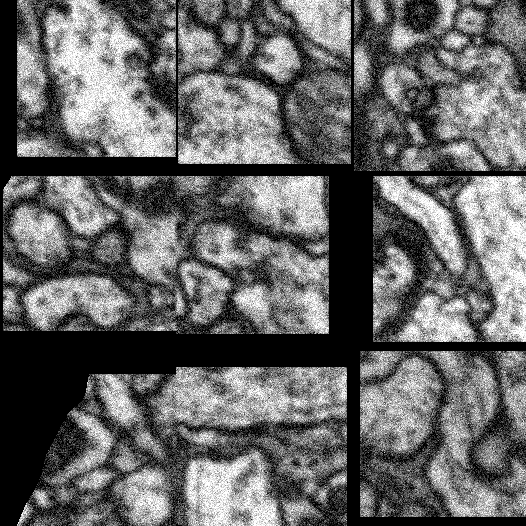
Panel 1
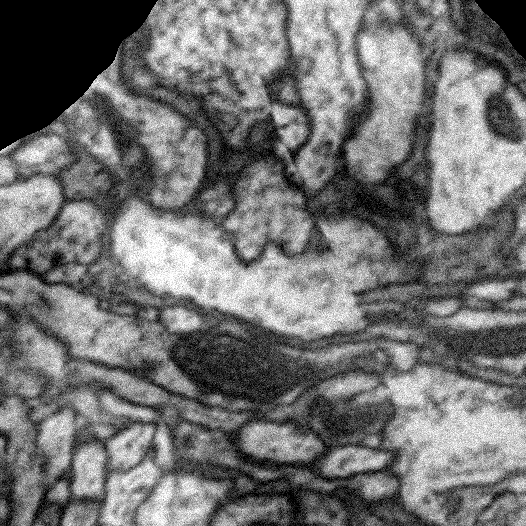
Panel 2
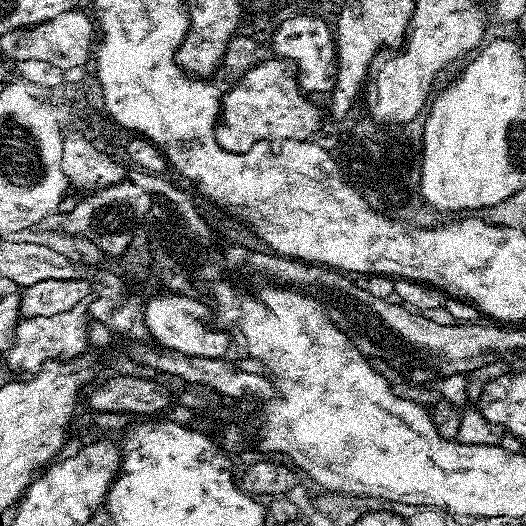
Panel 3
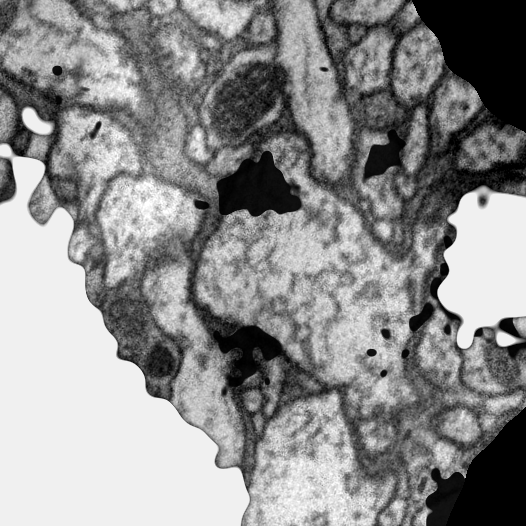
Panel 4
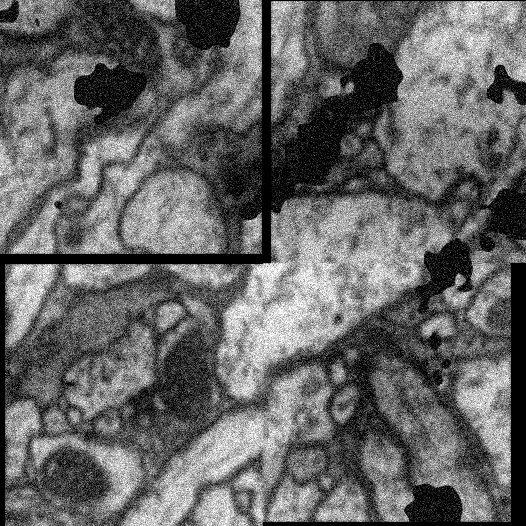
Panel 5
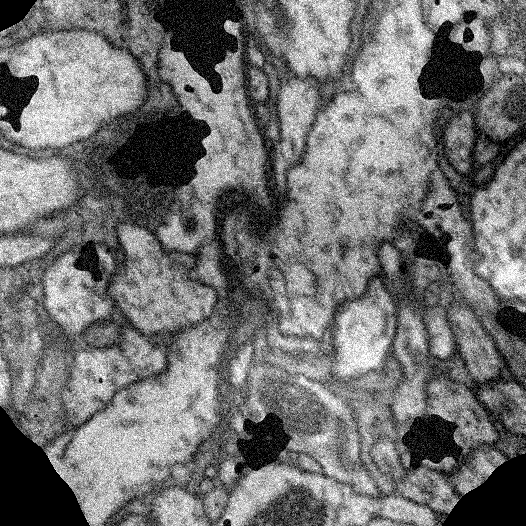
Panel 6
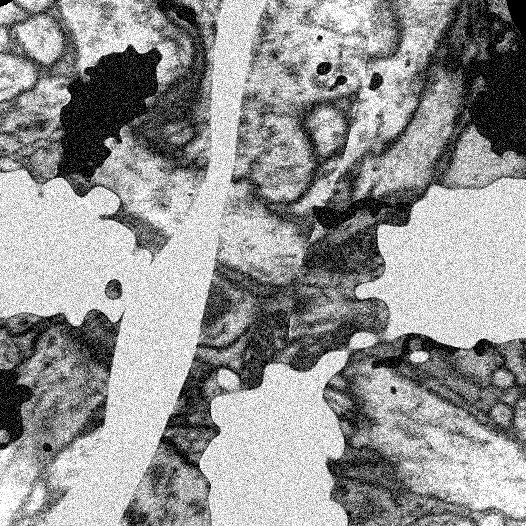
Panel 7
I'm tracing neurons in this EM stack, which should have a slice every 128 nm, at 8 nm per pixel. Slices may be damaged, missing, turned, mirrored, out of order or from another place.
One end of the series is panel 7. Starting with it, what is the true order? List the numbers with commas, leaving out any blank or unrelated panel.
7, 2, 3, 6, 4, 5, 1

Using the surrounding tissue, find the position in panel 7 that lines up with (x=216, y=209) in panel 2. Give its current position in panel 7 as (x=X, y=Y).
(x=191, y=132)

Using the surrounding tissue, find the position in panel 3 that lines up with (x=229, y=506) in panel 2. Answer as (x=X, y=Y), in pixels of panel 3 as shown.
(x=131, y=378)

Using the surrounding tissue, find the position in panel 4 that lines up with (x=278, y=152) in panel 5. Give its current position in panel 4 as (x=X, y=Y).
(x=187, y=348)

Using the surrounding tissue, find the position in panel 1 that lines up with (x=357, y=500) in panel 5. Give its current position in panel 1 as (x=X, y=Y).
(x=64, y=263)

